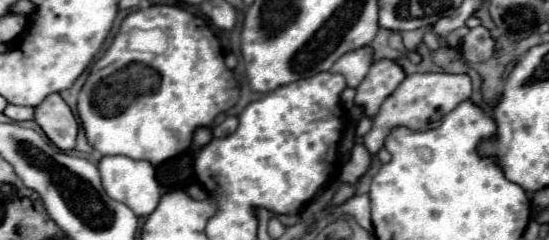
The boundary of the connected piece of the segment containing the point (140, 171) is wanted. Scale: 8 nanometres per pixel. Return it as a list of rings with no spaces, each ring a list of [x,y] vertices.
[[[114,155],[114,157],[102,157],[100,165],[100,175],[102,175],[102,185],[114,201],[126,203],[138,217],[148,217],[160,201],[160,185],[156,181],[156,171],[150,161],[134,161],[124,155]]]

